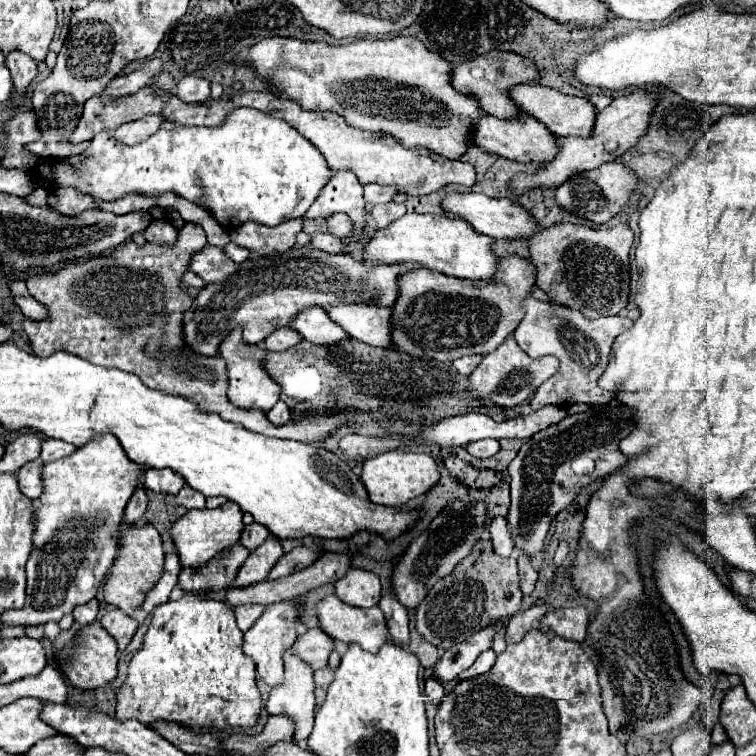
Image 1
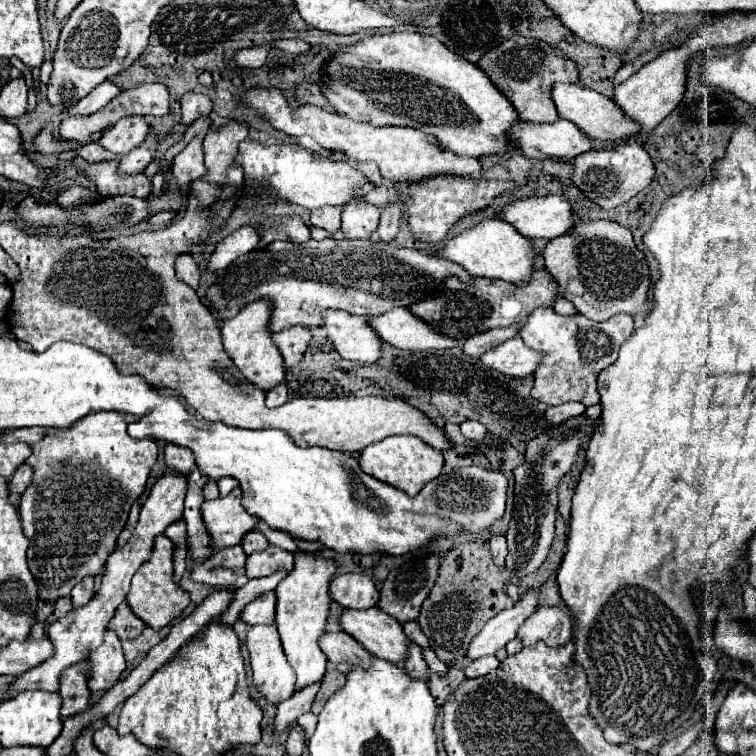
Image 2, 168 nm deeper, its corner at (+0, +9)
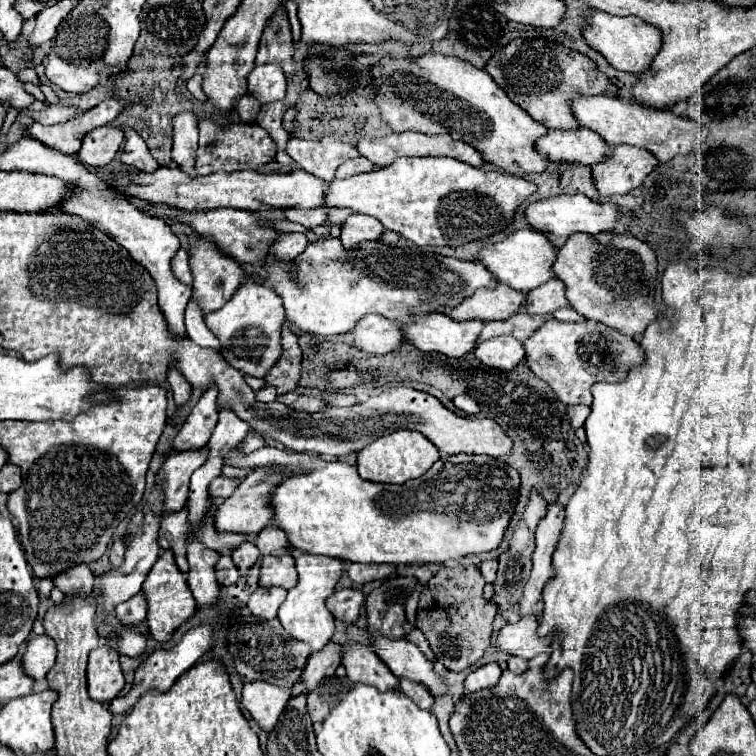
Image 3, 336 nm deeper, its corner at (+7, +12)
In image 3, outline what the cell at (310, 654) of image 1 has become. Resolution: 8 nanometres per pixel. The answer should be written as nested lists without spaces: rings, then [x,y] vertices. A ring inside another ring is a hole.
[[[363,644],[343,646],[343,666],[347,668],[347,678],[353,684],[371,684],[381,692],[391,692],[399,688],[399,678],[389,672],[383,660]]]

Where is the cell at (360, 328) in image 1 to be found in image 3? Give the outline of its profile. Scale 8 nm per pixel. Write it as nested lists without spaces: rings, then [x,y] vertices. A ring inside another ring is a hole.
[[[447,314],[415,316],[403,324],[407,342],[423,352],[439,352],[449,358],[461,358],[477,348],[485,320],[453,320]]]

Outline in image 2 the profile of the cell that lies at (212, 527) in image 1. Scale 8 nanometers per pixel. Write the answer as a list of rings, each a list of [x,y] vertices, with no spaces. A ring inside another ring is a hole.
[[[236,487],[226,497],[202,503],[202,519],[210,535],[210,549],[214,553],[224,547],[238,545],[248,531],[256,529],[258,517],[250,515],[240,499],[242,491],[240,487]]]

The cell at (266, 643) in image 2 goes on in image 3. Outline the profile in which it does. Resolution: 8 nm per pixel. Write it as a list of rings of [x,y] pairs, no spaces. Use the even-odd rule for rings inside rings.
[[[253,682],[253,684],[243,686],[241,704],[249,710],[249,714],[261,726],[261,730],[271,732],[273,726],[277,724],[279,714],[285,708],[289,696],[291,696],[289,690],[283,686]]]

